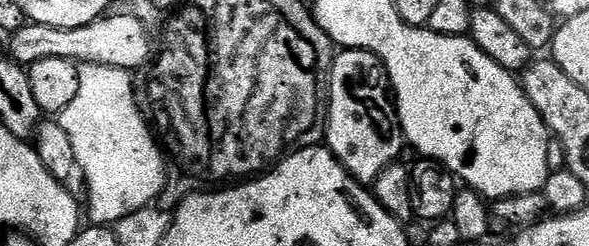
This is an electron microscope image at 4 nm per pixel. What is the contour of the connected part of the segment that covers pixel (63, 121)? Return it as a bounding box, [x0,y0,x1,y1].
[56,64,166,226]

